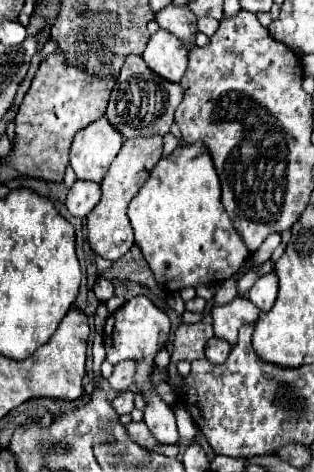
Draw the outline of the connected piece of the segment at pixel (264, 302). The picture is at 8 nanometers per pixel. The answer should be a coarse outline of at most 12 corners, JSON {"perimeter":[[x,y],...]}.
{"perimeter":[[270,272],[256,280],[248,298],[262,312],[276,302],[278,278]]}

